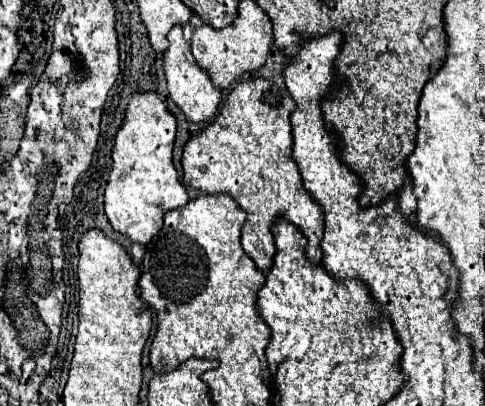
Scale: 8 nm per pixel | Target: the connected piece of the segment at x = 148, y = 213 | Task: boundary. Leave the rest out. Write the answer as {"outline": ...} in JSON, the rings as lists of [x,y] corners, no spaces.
{"outline":[[[139,90],[127,104],[125,118],[117,130],[113,144],[113,168],[105,186],[105,212],[111,226],[125,234],[131,242],[147,246],[163,226],[163,214],[181,208],[189,196],[179,182],[173,166],[175,116],[159,100],[157,92]]]}

